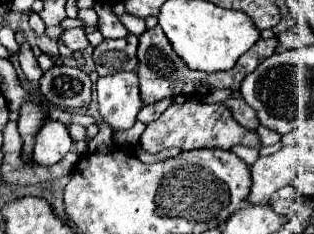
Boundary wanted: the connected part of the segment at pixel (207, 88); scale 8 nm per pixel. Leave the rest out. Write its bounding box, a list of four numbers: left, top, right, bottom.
[137,25,279,105]

